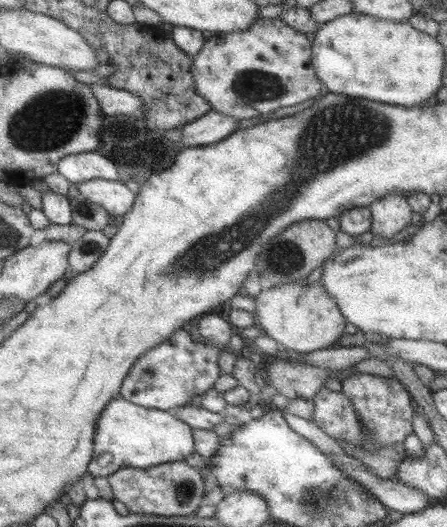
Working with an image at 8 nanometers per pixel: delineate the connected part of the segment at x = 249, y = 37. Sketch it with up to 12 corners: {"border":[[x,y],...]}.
{"border":[[284,19],[216,33],[199,92],[238,120],[329,93]]}

